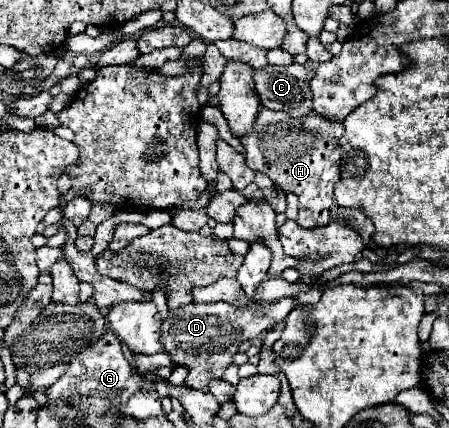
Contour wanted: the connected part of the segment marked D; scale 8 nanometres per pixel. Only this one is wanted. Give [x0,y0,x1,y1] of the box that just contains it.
[162,299,294,391]

